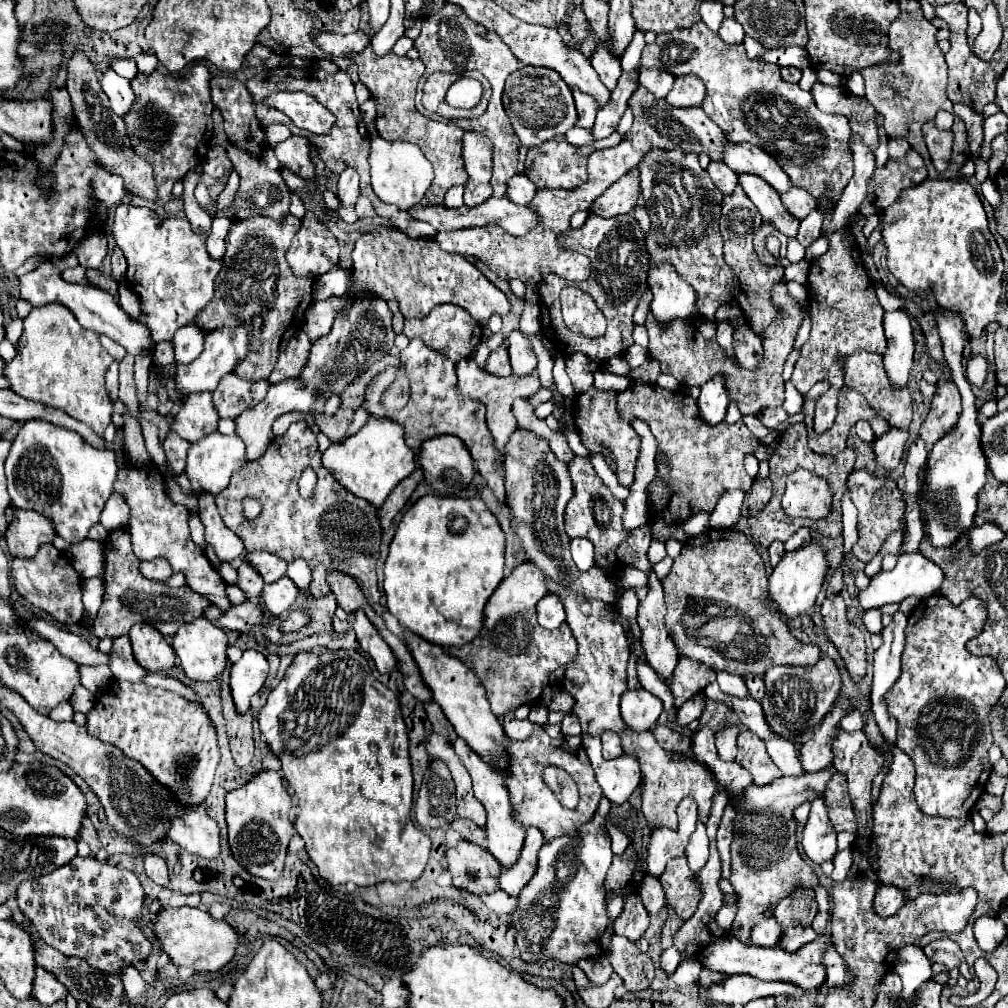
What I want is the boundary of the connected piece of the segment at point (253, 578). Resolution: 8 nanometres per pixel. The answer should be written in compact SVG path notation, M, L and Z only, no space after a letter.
M241 564L237 568L239 576L235 580L235 586L239 586L245 592L245 598L259 598L259 592L263 590L263 578L249 566L249 564Z

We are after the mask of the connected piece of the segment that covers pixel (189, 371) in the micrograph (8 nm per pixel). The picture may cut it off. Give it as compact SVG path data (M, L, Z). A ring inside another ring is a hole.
M255 316L251 326L239 326L239 328L221 328L215 332L207 332L205 334L205 350L201 352L201 356L191 362L189 366L177 366L175 370L175 386L177 392L183 396L193 394L193 392L213 392L215 384L219 384L219 380L233 372L235 366L239 364L239 360L243 360L243 356L247 354L247 340L249 340L249 332L255 332L261 328L261 316Z

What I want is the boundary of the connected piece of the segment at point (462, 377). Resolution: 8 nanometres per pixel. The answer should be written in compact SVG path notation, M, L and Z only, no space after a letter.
M467 358L463 362L457 364L457 372L459 372L459 380L457 380L457 390L463 398L471 398L471 400L477 400L485 406L487 414L485 414L485 420L487 420L487 426L495 438L495 446L499 450L503 450L503 444L507 444L511 432L515 432L515 416L511 412L513 408L513 400L517 396L533 396L537 390L539 390L539 378L535 374L531 376L525 376L525 378L517 378L517 376L509 376L509 378L497 378L497 376L491 376L491 374L485 374L479 370L479 366L475 364L473 358Z

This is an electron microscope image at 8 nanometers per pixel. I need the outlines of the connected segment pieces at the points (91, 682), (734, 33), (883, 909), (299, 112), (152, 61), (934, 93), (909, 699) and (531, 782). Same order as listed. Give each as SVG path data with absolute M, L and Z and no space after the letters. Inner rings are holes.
M79 664L79 674L81 674L81 684L91 690L91 692L101 692L103 688L107 688L107 680L111 680L111 670L109 666L85 666Z
M723 18L721 22L721 28L717 32L727 44L741 44L745 34L743 34L743 28L741 24L735 20L735 18Z
M879 886L879 890L875 892L873 910L881 918L887 918L887 916L893 916L903 904L905 904L905 892L903 890L899 890L899 888L895 890L895 886Z
M275 92L267 102L273 108L285 110L289 116L321 116L321 128L331 130L335 122L335 116L305 92Z
M139 54L137 58L135 58L135 62L137 62L137 70L139 72L143 72L143 74L147 74L147 72L151 72L151 70L155 70L157 68L157 56L155 54Z
M903 10L899 18L891 24L889 28L889 48L893 52L899 52L897 62L881 62L871 68L863 68L861 76L865 78L865 98L885 116L885 132L889 138L903 136L909 140L913 150L921 154L921 158L927 164L929 178L959 178L959 168L965 164L965 160L971 158L969 146L967 146L967 134L965 134L965 124L955 118L953 122L953 154L951 154L951 164L949 168L939 174L929 158L927 148L923 148L923 124L939 110L949 110L953 112L953 102L945 94L947 86L947 64L945 56L939 52L937 40L935 40L937 28L923 18L923 14L915 10Z
M929 596L929 598L923 598L917 608L911 612L909 616L909 622L907 622L907 628L905 628L905 650L903 650L903 656L901 656L901 676L899 680L893 684L893 688L887 692L885 700L887 700L887 710L889 714L897 720L899 724L899 730L897 730L897 746L913 760L915 764L915 798L917 798L917 804L919 808L927 814L927 816L941 816L941 818L967 818L971 808L975 806L977 798L985 792L985 782L991 774L991 762L989 762L989 756L987 756L987 750L989 746L993 744L993 738L991 738L991 726L989 726L989 712L991 708L997 704L997 700L1001 698L1003 690L1005 690L1005 678L999 670L999 666L995 664L995 660L991 660L989 656L973 656L971 652L967 652L965 648L965 642L971 640L973 636L979 636L979 632L983 632L983 624L987 622L987 604L983 604L981 598L975 598L975 596L969 596L963 604L959 606L953 606L945 596Z
M539 728L535 730L529 738L521 740L521 742L513 742L513 740L507 740L505 742L505 754L509 756L509 762L505 766L505 784L507 784L507 790L509 790L509 796L511 796L511 808L513 808L513 818L523 824L525 828L529 826L535 826L541 830L545 842L551 842L553 838L559 838L559 836L573 836L585 822L591 820L591 816L595 814L597 810L597 804L599 804L599 798L601 798L601 788L595 780L595 774L593 774L593 768L587 760L587 754L583 748L577 748L577 750L567 750L565 744L561 746L553 746L549 742L549 736ZM549 764L555 764L559 768L563 768L567 774L573 776L573 780L577 782L579 786L579 806L575 810L567 810L559 804L559 800L555 800L555 796L551 796L549 788L543 784L543 768L549 766Z

